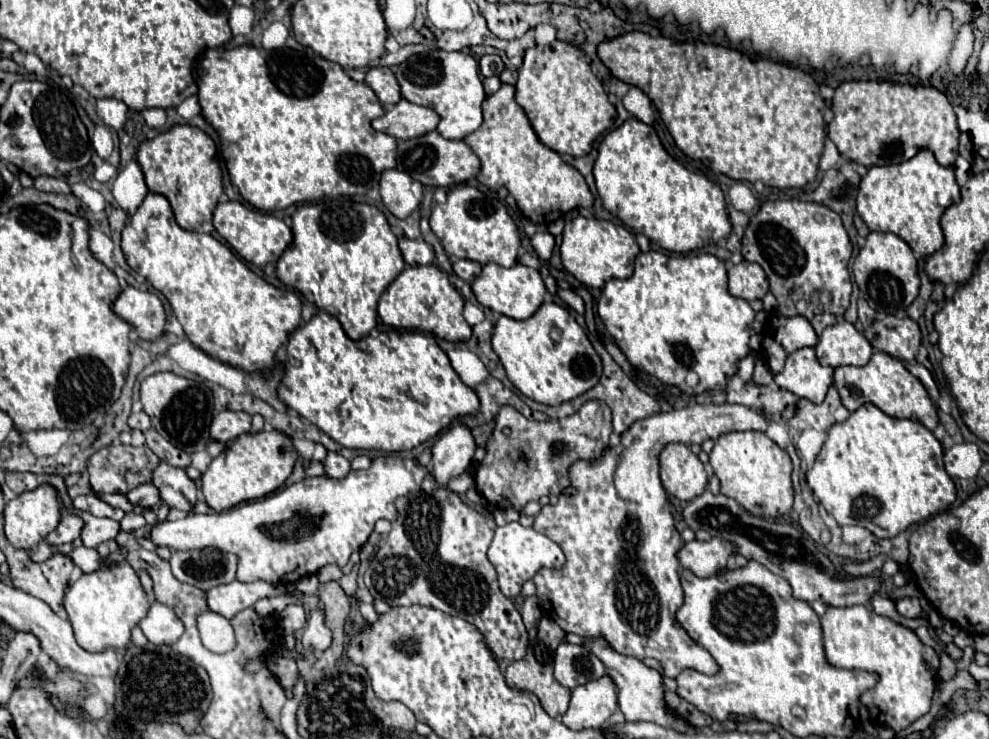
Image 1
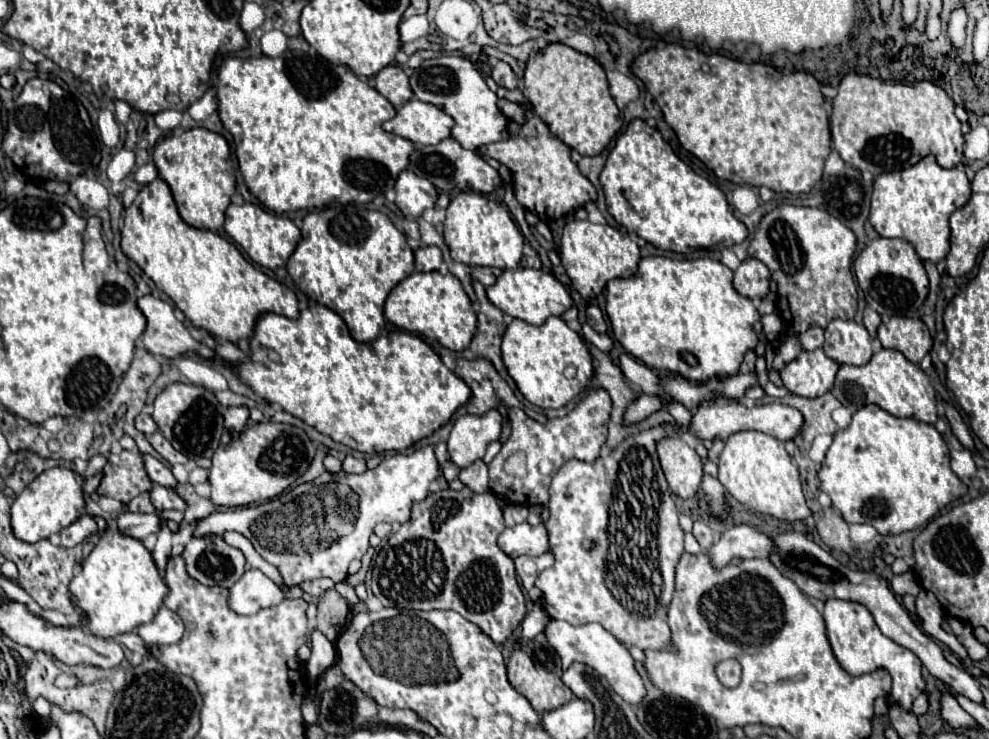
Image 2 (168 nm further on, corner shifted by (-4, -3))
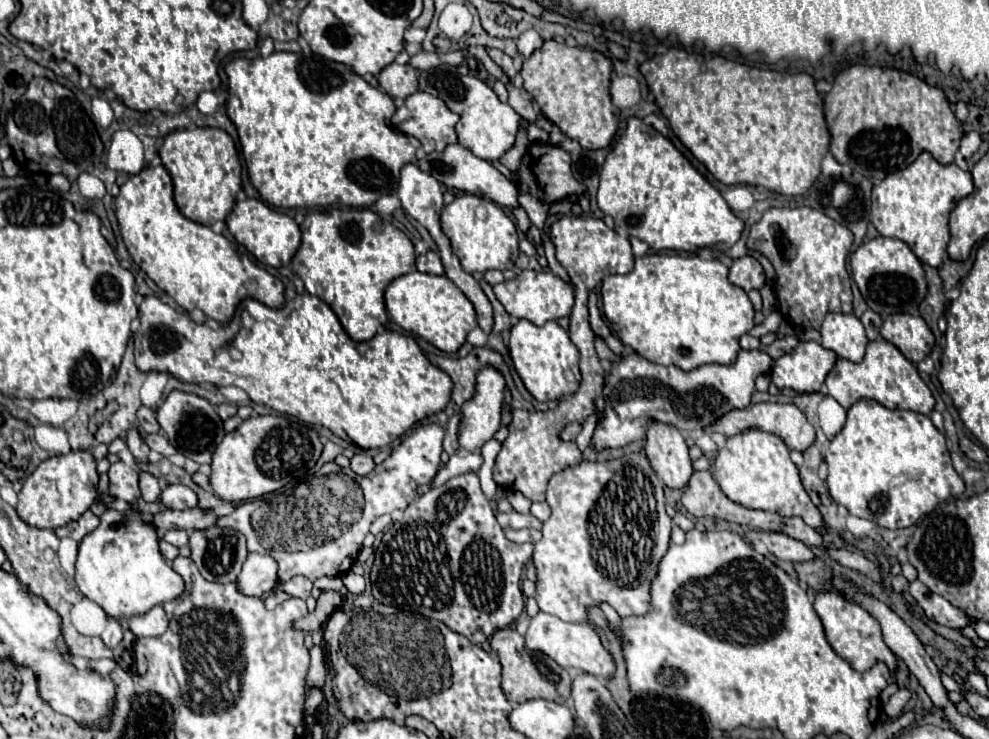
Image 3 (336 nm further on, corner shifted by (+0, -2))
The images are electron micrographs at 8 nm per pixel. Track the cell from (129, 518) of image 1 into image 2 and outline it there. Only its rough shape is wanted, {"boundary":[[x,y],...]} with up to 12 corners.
{"boundary":[[140,493],[128,505],[132,513],[154,513],[150,495]]}

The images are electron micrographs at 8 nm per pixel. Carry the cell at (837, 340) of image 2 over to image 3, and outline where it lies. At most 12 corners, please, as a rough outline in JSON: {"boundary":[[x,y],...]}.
{"boundary":[[826,314],[824,348],[862,362],[868,338],[854,314]]}

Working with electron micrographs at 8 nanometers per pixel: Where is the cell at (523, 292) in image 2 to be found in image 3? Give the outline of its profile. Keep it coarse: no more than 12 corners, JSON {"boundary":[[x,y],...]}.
{"boundary":[[522,270],[496,284],[510,316],[536,326],[570,316],[572,286]]}

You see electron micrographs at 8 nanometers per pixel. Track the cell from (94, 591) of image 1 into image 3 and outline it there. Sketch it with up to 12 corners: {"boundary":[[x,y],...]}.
{"boundary":[[134,510],[84,536],[76,584],[122,622],[178,598],[182,578]]}

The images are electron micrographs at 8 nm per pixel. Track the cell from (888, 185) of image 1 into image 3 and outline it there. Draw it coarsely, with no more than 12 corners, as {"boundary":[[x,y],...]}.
{"boundary":[[922,152],[872,190],[872,224],[928,266],[970,172]]}

